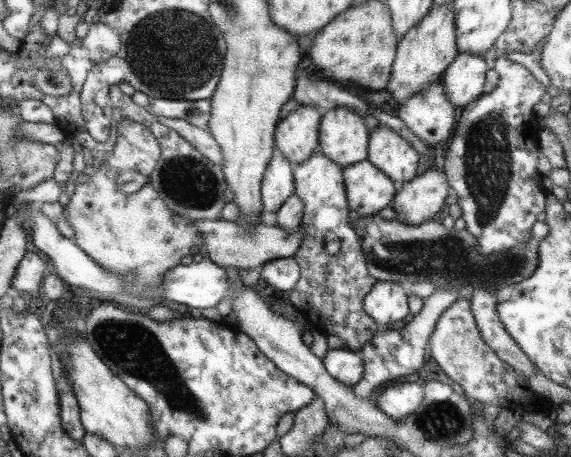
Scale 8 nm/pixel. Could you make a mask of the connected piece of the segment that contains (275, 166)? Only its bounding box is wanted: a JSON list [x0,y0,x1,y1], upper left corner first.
[260,150,294,212]

